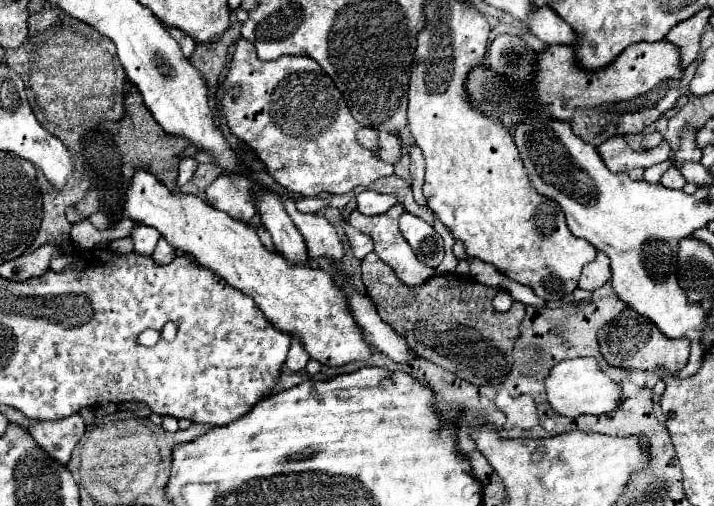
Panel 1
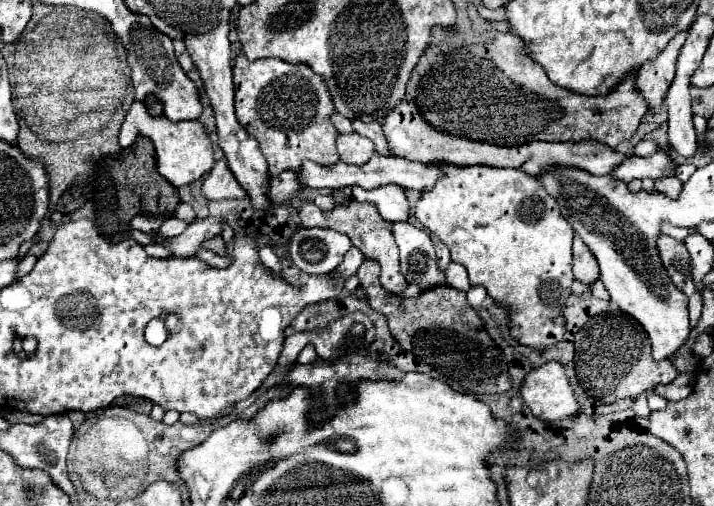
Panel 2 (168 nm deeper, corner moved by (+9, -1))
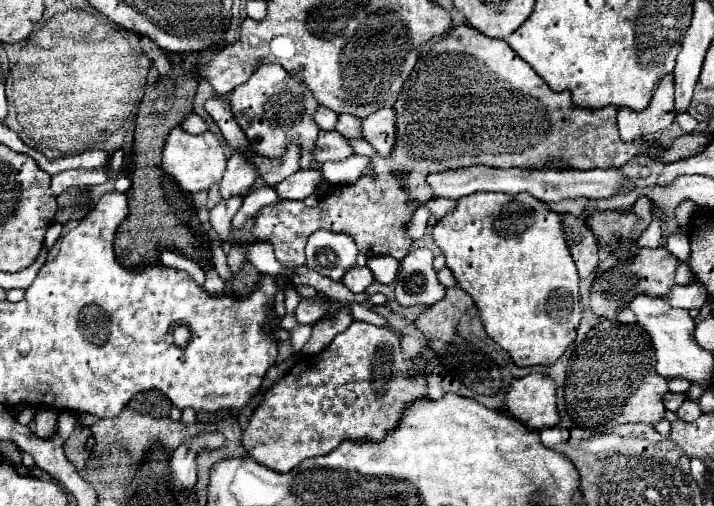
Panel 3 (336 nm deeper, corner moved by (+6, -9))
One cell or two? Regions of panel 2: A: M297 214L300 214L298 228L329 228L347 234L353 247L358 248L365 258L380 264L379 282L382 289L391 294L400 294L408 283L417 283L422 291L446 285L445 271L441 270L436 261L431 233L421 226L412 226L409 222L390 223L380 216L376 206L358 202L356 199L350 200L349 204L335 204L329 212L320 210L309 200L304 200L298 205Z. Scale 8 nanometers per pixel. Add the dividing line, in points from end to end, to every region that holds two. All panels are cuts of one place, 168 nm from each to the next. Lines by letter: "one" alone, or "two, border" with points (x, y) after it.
A: two, border (393, 223), (392, 232), (398, 249), (399, 271), (407, 283)

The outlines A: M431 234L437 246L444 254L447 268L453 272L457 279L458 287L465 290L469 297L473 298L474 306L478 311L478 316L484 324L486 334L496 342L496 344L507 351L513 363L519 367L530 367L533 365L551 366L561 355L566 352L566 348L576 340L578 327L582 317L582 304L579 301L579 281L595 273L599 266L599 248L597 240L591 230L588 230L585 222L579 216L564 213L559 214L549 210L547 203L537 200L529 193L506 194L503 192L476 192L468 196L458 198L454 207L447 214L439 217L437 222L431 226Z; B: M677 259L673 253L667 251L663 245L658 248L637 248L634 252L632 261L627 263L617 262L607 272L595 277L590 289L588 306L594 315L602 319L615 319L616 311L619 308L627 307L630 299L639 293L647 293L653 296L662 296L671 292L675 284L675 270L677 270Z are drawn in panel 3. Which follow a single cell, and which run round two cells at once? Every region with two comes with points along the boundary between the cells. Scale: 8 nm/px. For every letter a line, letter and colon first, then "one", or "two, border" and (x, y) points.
A: two, border (562, 215), (564, 235), (577, 275), (580, 278)
B: one

